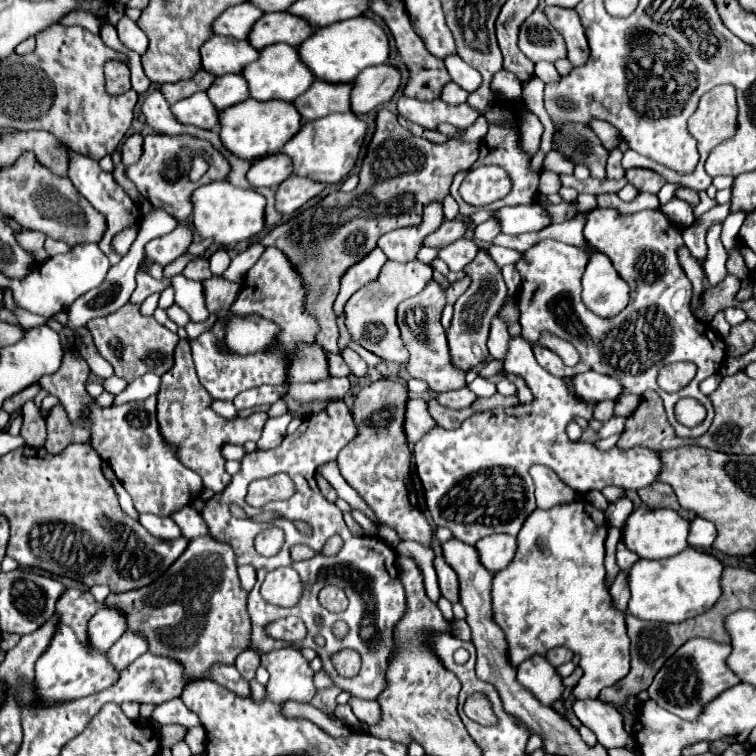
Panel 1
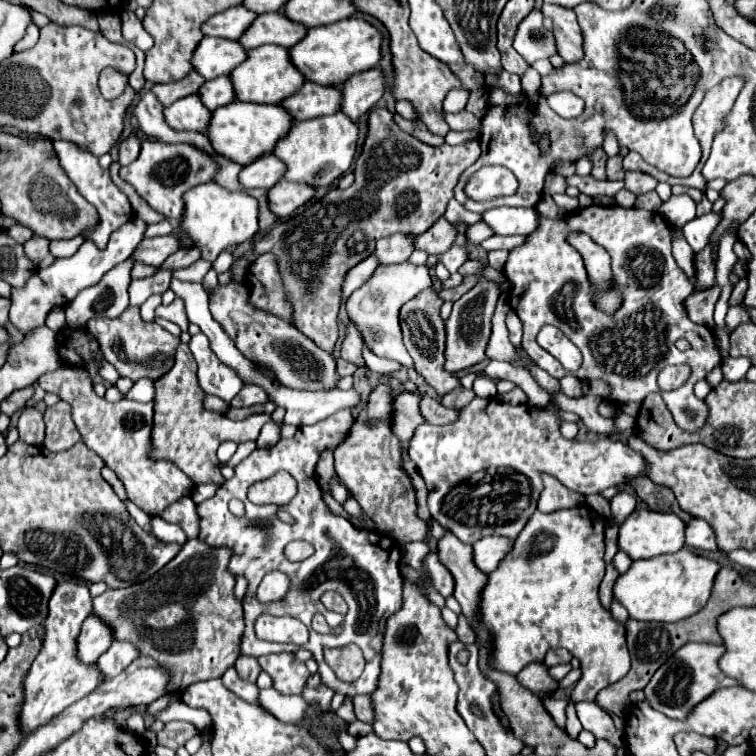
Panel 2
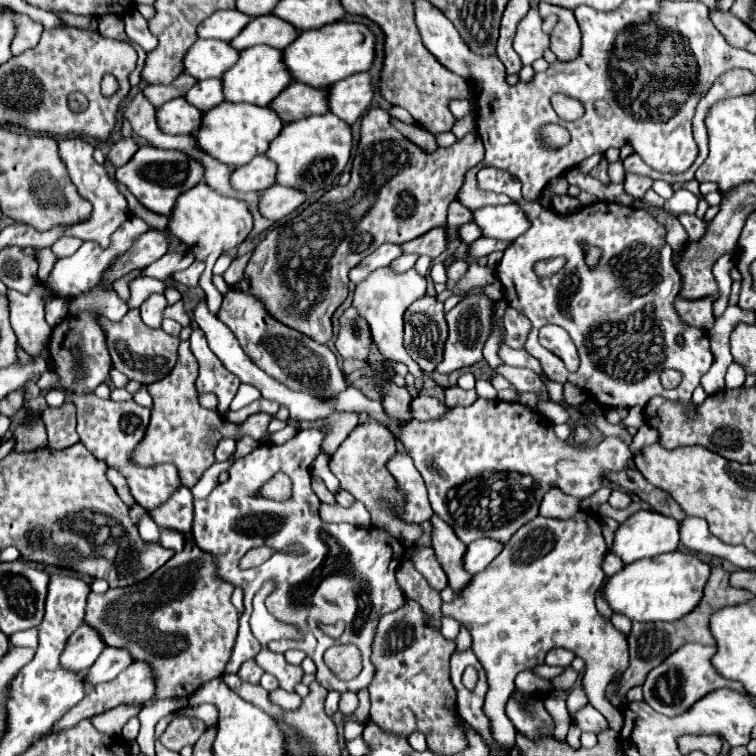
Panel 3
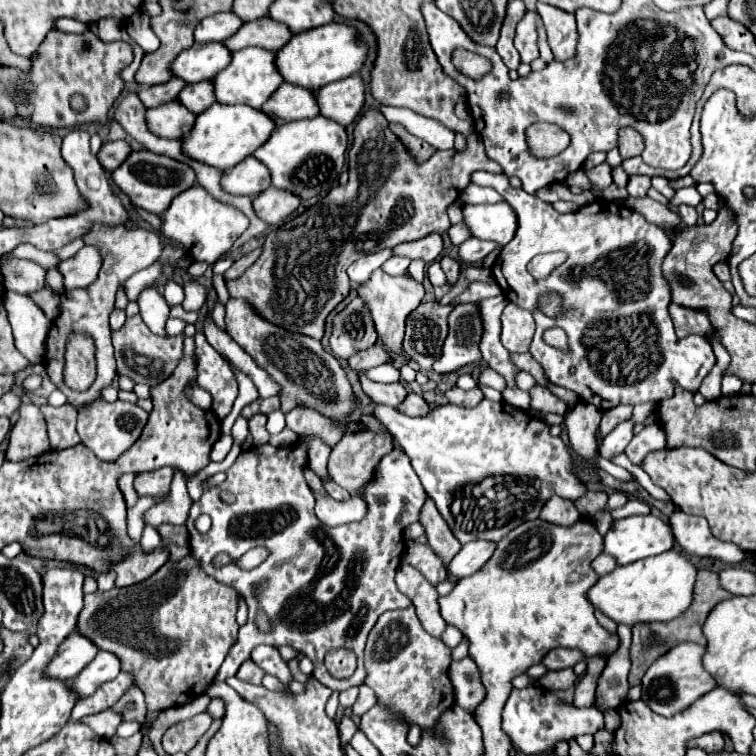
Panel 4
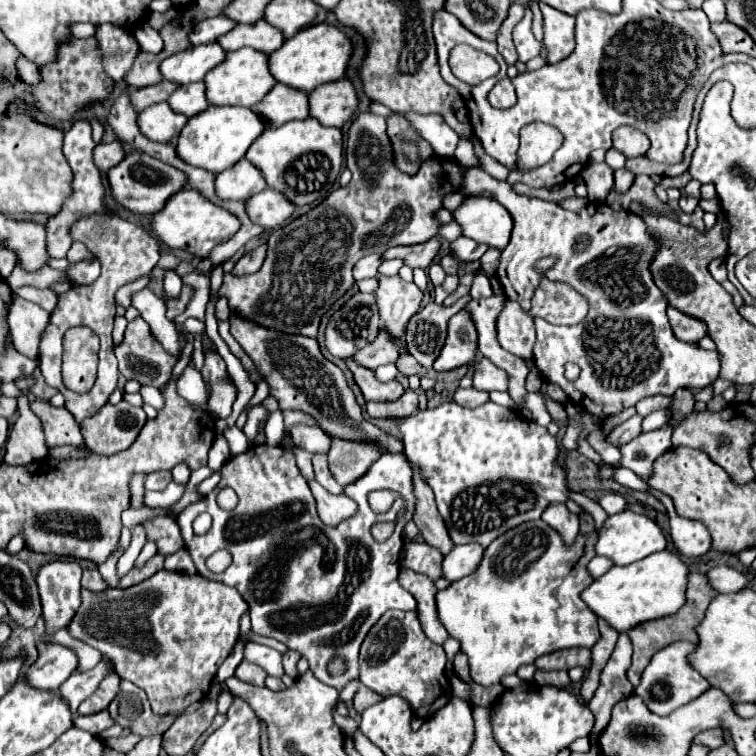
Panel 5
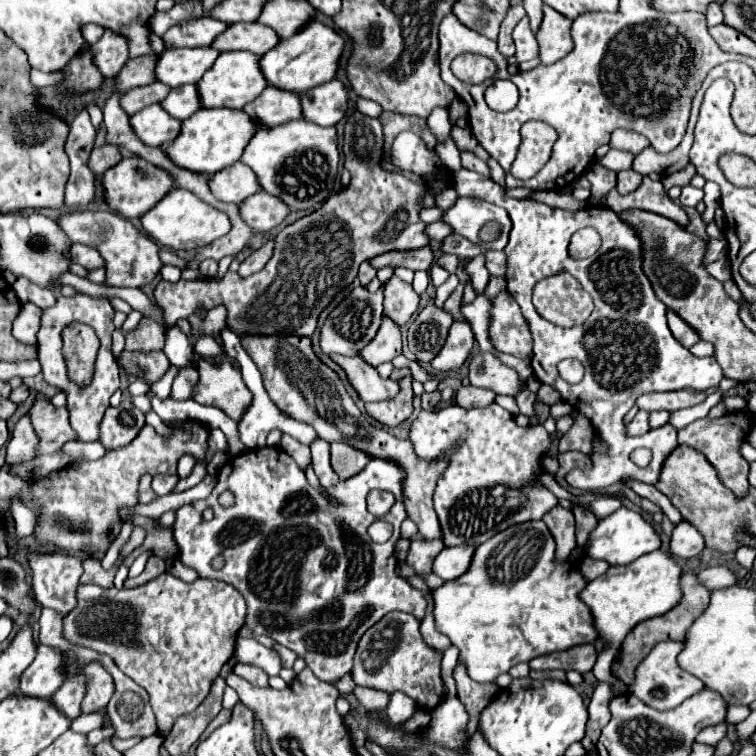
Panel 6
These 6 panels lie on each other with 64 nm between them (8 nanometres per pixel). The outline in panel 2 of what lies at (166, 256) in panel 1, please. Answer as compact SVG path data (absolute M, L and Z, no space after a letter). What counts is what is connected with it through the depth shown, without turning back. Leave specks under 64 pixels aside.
M168 234L168 236L154 236L154 238L146 238L138 244L138 248L132 252L132 260L134 262L142 262L148 266L158 266L160 262L164 262L166 256L170 256L172 252L178 250L178 238Z

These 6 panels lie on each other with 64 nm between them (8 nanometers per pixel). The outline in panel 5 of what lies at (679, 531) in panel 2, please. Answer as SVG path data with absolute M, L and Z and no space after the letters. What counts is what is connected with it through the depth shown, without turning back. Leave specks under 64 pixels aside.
M622 510L614 516L608 516L604 526L598 530L598 540L596 540L596 554L598 556L606 556L610 558L616 566L626 566L626 564L632 564L644 556L650 556L658 550L664 550L666 548L666 538L660 530L660 526L650 520L648 516L644 514L636 514L632 510Z

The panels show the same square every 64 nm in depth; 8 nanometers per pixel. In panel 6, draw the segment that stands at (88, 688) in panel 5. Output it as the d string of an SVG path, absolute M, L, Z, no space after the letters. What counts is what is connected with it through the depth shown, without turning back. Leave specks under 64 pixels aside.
M76 676L76 678L72 678L72 680L66 680L66 682L58 688L58 692L50 696L52 704L54 704L60 712L64 712L64 716L66 716L68 720L74 720L74 718L78 718L78 716L82 714L82 710L80 710L82 698L84 698L84 678L82 678L82 676Z

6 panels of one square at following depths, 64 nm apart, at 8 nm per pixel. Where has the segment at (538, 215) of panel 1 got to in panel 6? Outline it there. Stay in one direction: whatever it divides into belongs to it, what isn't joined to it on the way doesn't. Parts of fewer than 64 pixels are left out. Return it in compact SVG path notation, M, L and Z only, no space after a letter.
M460 196L452 208L448 208L442 216L442 222L452 228L454 234L460 234L474 244L482 246L484 242L480 240L480 230L492 222L492 226L498 226L496 238L490 236L490 246L482 246L484 250L504 250L508 242L508 232L512 228L508 214L504 208L488 204L478 198L468 198Z

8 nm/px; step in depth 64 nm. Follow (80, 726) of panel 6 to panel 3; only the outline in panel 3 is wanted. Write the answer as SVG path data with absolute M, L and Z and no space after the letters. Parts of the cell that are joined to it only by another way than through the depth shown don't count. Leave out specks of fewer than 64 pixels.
M118 706L118 708L112 708L112 710L104 712L104 714L94 716L90 722L94 724L94 728L96 728L98 732L108 734L108 736L114 736L114 734L118 736L120 730L122 730L122 726L124 726L132 716L136 716L138 712L140 712L138 706Z

